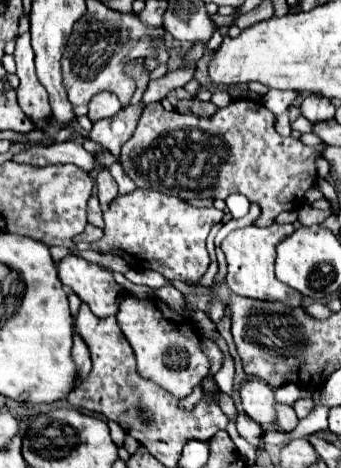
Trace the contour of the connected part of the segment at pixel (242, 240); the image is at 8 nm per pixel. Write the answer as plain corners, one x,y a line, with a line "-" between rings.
271,225
271,227
243,227
231,231
223,243
221,249
227,257
227,285
235,295
241,297
253,297
253,299
281,299
283,303
289,303
289,307
301,305
301,295
297,291
289,289
289,285
275,279
273,265
275,265
275,247
279,241
287,239
295,231
293,225

